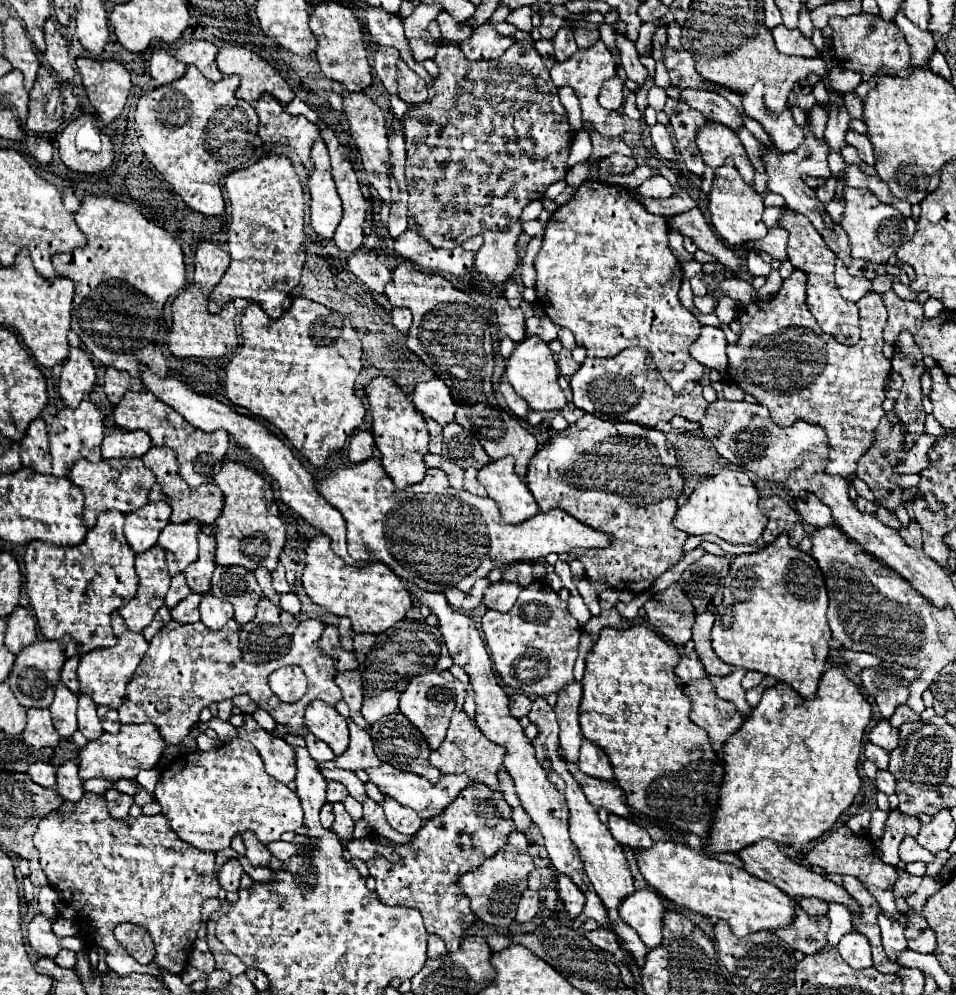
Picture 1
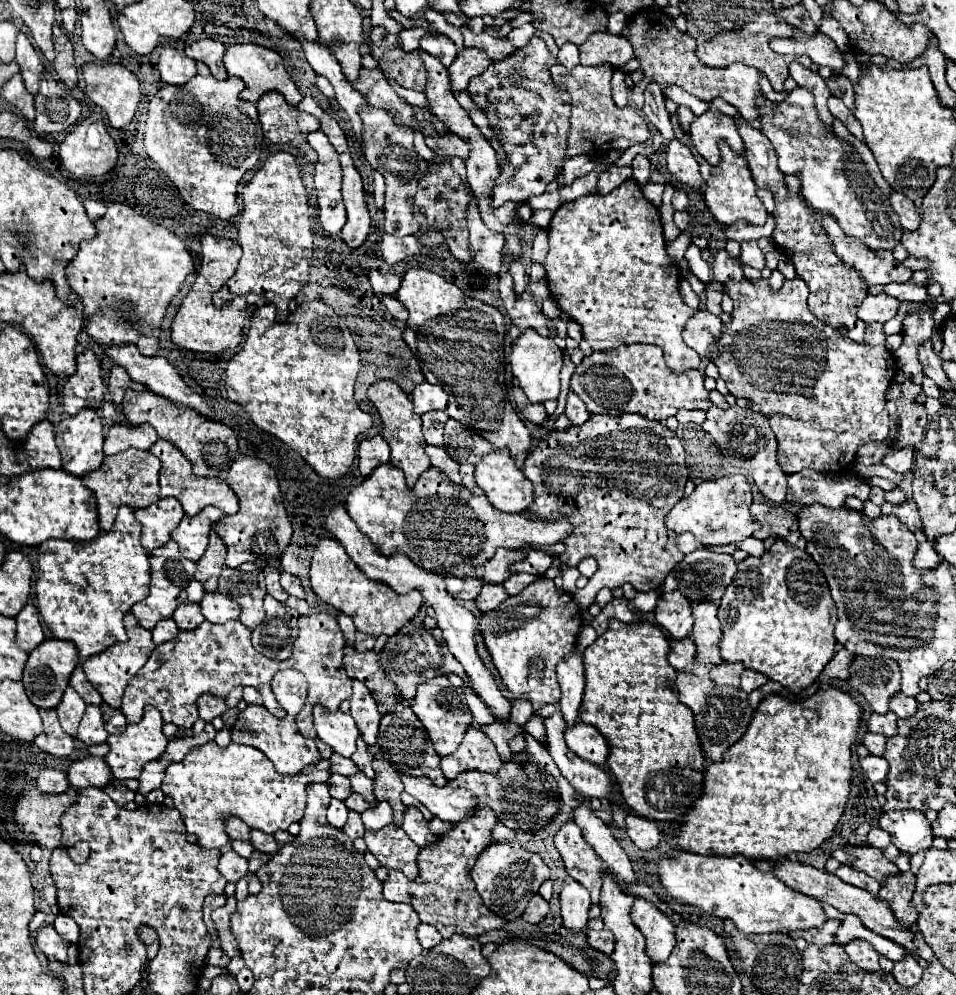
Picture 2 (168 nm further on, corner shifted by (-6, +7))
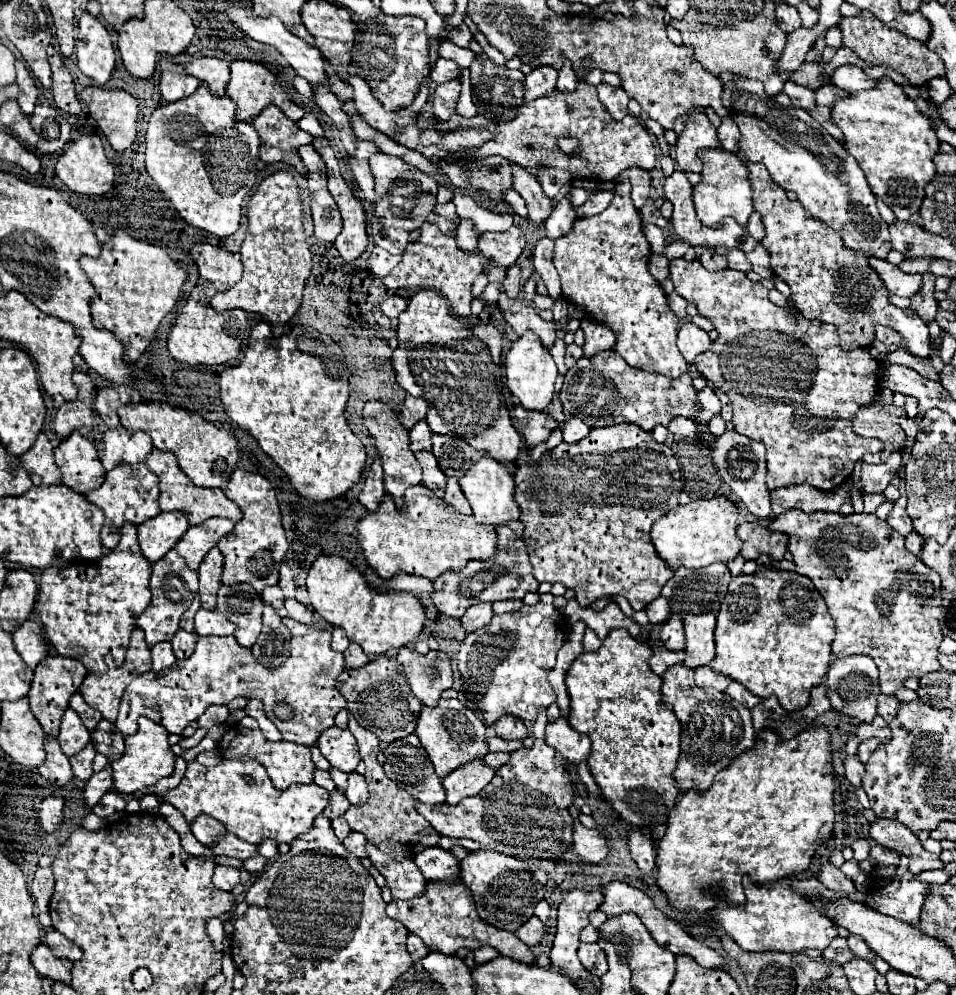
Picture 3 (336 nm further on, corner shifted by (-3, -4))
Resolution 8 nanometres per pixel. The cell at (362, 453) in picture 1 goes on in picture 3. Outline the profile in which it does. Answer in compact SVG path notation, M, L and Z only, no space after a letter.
M374 459L358 499L368 511L376 511L384 493L386 491L384 491L384 483L382 483L382 463L380 463L380 459Z

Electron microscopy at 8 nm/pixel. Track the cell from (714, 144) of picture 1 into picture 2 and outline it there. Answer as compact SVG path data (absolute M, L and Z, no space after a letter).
M707 110L705 114L693 118L693 124L689 126L689 138L697 154L703 156L711 166L717 166L721 162L719 156L721 140L725 140L731 146L731 150L737 154L745 152L735 122L717 110Z

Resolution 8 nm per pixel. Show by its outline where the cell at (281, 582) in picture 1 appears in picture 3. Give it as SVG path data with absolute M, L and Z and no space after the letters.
M286 599L286 601L284 601L284 607L286 607L286 611L288 611L288 617L292 617L292 619L296 619L296 621L300 621L300 623L312 625L312 611L310 611L306 605L298 603L296 599Z

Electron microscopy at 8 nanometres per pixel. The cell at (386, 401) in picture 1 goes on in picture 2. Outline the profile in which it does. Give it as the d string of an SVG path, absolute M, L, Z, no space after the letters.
M391 380L375 382L367 390L367 396L369 396L369 402L373 402L375 410L381 416L381 422L383 422L383 434L381 436L387 440L387 444L391 448L391 464L395 464L397 468L401 468L405 472L407 486L413 488L419 474L431 468L429 458L425 456L425 446L427 444L425 444L425 438L423 438L423 432L421 432L421 418L413 412L413 404L411 404L409 396Z

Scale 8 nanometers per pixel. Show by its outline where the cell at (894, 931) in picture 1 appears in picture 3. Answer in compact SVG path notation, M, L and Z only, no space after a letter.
M908 871L902 877L870 891L864 903L916 927L920 923L920 907L924 903L926 891L928 885L916 881L914 875Z

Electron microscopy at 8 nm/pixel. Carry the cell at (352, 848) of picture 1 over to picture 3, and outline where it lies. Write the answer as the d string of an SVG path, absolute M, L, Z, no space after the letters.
M370 841L366 843L366 851L372 859L372 865L384 875L394 899L412 899L424 891L426 879L420 875L414 859L404 857L398 861L392 855L380 851Z

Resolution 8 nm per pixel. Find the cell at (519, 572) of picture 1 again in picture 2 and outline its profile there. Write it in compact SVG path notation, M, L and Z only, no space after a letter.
M515 574L515 576L511 576L505 584L503 584L503 588L507 590L507 594L509 596L517 596L527 584L531 584L533 580L537 580L537 576L533 576L533 574Z

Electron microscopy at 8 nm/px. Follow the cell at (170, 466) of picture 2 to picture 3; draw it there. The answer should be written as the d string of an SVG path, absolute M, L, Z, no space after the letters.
M152 449L146 457L146 467L150 471L154 471L160 479L160 509L162 511L180 511L186 515L190 525L198 525L210 517L226 517L230 521L238 521L242 519L242 511L236 503L232 503L222 489L204 489L204 487L196 487L188 475L180 469L176 457L170 451L160 451L160 449Z

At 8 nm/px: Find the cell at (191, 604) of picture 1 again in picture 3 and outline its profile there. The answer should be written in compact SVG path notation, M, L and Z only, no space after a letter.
M178 629L174 639L172 639L172 649L174 649L174 655L178 659L186 659L192 655L194 647L196 647L196 641L198 641L198 635L192 631L184 631L184 629Z

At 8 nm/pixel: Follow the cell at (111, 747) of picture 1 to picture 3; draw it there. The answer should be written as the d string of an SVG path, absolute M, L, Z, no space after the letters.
M146 717L138 719L138 733L124 737L126 743L126 751L122 753L122 757L114 759L112 765L112 777L114 777L114 789L120 795L132 795L136 791L142 791L150 785L156 785L162 777L172 775L174 771L174 755L170 751L170 743L168 743L168 733L160 723L154 723Z

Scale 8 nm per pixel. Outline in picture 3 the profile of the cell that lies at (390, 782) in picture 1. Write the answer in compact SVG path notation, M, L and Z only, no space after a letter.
M540 711L532 727L534 747L514 751L512 759L500 767L500 789L490 785L490 797L486 797L486 793L478 793L466 797L458 805L442 803L434 807L416 803L416 811L446 837L468 837L518 859L560 859L572 843L572 817L568 813L568 805L572 803L574 789L566 769L556 759L556 751L544 739L546 723L546 713Z

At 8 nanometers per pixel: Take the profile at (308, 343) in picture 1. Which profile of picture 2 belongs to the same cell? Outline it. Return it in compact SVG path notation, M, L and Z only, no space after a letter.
M317 300L303 302L293 314L289 314L287 322L280 324L276 321L275 306L266 304L255 310L243 348L227 362L225 388L227 398L241 404L263 432L293 448L321 478L337 480L351 468L357 454L357 442L373 424L371 416L363 412L353 398L359 368L361 358L351 332L331 306Z

